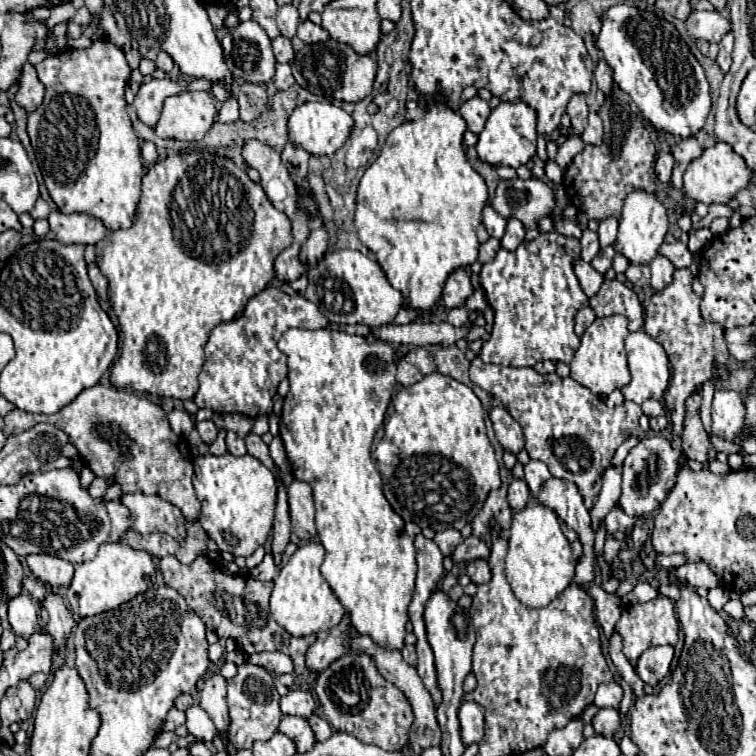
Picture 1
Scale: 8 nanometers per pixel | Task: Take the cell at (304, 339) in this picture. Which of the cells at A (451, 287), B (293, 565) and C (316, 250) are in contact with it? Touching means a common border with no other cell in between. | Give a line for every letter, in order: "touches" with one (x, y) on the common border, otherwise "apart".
A: apart
B: touches (325, 578)
C: apart

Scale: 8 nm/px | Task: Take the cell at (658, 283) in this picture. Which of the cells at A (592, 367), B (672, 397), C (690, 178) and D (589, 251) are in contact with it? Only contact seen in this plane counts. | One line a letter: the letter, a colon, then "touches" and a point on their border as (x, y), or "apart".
A: apart
B: touches (666, 285)
C: apart
D: apart

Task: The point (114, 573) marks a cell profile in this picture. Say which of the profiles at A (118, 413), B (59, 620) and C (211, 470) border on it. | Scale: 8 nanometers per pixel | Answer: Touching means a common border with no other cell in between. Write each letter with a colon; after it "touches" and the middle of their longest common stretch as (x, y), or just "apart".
A: touches (137, 548)
B: touches (69, 608)
C: apart

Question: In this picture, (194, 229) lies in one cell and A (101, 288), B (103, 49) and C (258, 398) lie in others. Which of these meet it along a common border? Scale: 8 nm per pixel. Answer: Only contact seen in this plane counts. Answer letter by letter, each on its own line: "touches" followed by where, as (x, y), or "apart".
A: touches (108, 282)
B: touches (136, 207)
C: touches (209, 336)

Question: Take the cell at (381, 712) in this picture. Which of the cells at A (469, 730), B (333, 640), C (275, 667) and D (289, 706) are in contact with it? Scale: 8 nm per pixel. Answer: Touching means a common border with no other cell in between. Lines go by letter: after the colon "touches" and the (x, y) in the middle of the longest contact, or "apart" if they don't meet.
A: apart
B: touches (329, 664)
C: apart
D: touches (316, 699)

